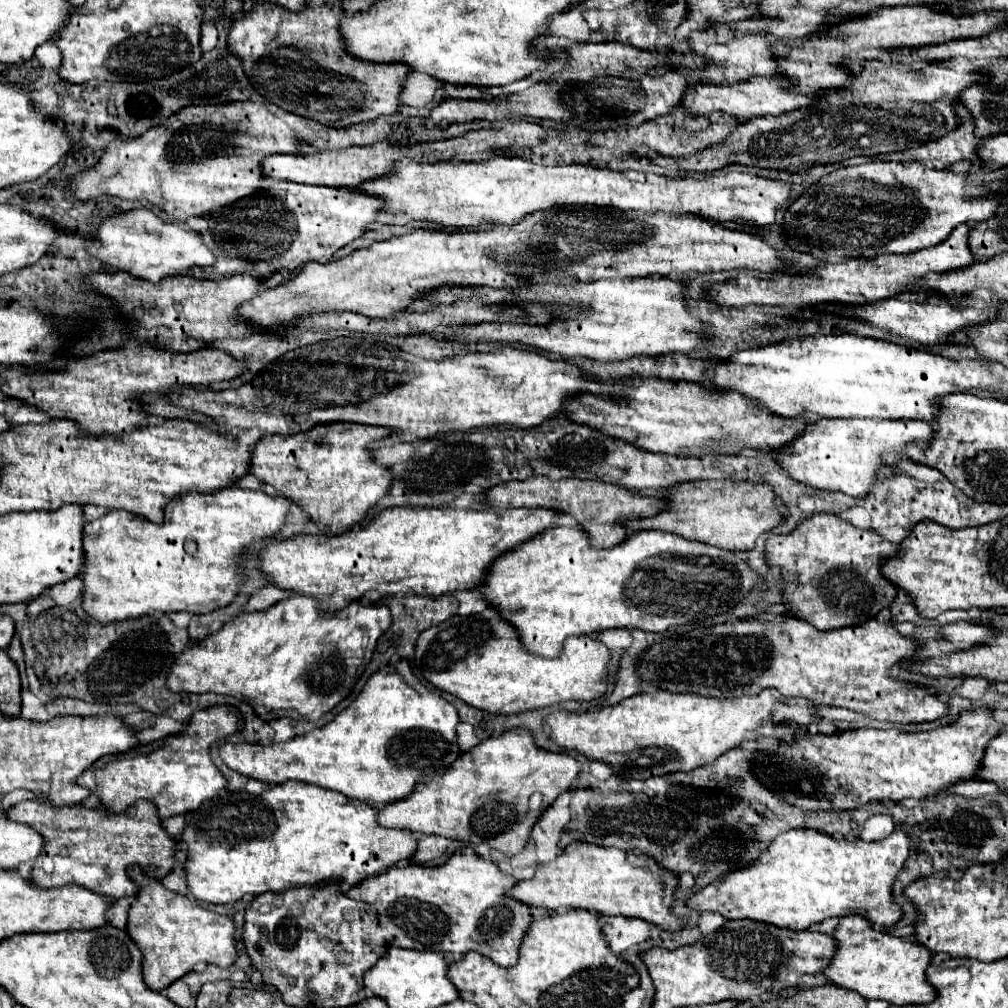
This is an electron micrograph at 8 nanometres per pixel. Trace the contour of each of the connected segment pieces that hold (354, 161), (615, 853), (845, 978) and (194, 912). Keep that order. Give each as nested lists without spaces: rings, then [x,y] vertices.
[[[374,143],[368,147],[346,147],[338,151],[316,151],[316,153],[306,153],[306,155],[270,155],[260,163],[262,175],[272,177],[272,179],[282,179],[282,181],[294,181],[302,185],[316,185],[322,183],[326,187],[354,187],[358,183],[364,183],[368,179],[374,179],[378,175],[384,175],[392,171],[394,161],[400,157],[400,147],[398,145],[386,145],[386,143]]]
[[[570,843],[562,855],[550,863],[540,863],[532,879],[518,881],[508,897],[532,907],[544,909],[586,909],[602,915],[624,915],[648,921],[664,931],[682,929],[682,919],[670,913],[678,877],[656,865],[646,855],[626,853],[616,847],[600,847],[592,843]]]
[[[860,915],[840,917],[834,939],[836,953],[822,971],[832,985],[856,991],[864,999],[882,999],[892,1005],[922,1005],[936,997],[934,987],[924,979],[932,953],[922,945],[882,933]]]
[[[130,865],[126,873],[138,887],[138,895],[128,909],[126,931],[142,951],[142,975],[146,987],[162,991],[192,971],[196,963],[212,963],[218,967],[234,963],[234,923],[230,917],[208,911],[198,903],[192,903],[188,897],[162,887],[160,881],[140,873],[138,867]]]

